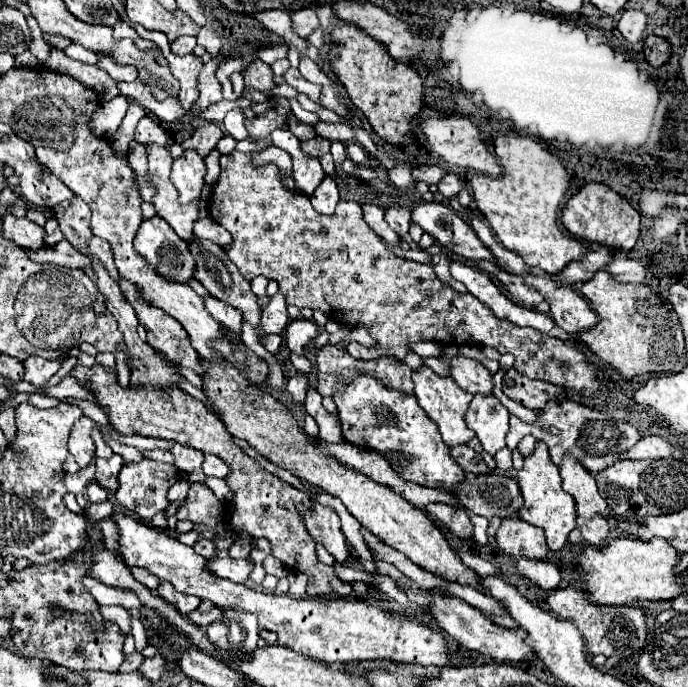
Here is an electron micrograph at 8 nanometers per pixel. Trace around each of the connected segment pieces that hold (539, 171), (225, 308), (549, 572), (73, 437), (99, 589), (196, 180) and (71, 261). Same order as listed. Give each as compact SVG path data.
M500 135L494 139L494 149L496 149L496 155L500 157L502 167L504 167L504 177L502 179L500 177L496 177L496 179L494 177L480 177L480 175L472 177L470 185L472 185L472 195L476 201L476 207L486 217L486 221L492 227L492 231L496 233L498 241L506 249L516 251L528 267L540 267L542 271L546 271L550 275L560 273L570 261L580 259L584 253L582 243L578 239L566 235L562 231L562 227L558 225L558 207L570 189L570 175L566 173L561 160L543 148L538 141L534 141L532 137Z
M206 297L204 299L204 305L208 309L208 313L212 313L212 317L216 317L216 321L220 325L224 325L226 329L234 331L234 333L242 333L242 323L244 323L244 317L238 309L234 309L232 305L220 301L220 299L214 299L214 297Z
M518 559L518 571L520 575L528 577L532 583L546 591L554 591L560 585L562 573L556 563L550 561L528 561L528 559Z
M80 417L80 419L74 423L72 431L70 431L68 449L70 449L70 453L74 455L74 459L76 459L76 463L78 463L80 467L82 467L82 465L88 465L90 459L92 459L92 455L94 455L94 441L92 441L92 437L90 437L90 433L92 433L94 427L98 427L98 425L96 425L92 419Z
M88 575L82 579L82 583L98 601L98 605L120 605L124 609L144 609L136 593L128 593L128 589L112 589L110 585L100 585L100 581L92 581L92 577Z
M192 149L184 151L172 165L172 183L176 185L180 203L190 203L200 197L204 187L206 163Z
M62 239L54 247L40 249L36 253L28 251L28 257L36 263L54 263L66 269L92 269L92 259L84 257L82 253L76 253L76 249L72 249L66 239Z

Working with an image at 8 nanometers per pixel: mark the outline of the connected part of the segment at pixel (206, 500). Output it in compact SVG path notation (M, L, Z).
M192 483L188 497L176 513L176 519L188 519L192 523L204 523L208 527L214 527L224 519L224 509L208 485Z

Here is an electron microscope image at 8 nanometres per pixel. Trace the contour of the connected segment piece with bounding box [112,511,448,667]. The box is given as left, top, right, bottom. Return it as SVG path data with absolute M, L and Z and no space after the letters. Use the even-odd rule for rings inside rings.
M112 513L120 527L120 551L128 565L146 567L162 581L170 581L178 591L208 599L220 609L240 609L258 617L260 629L278 633L278 645L286 645L298 653L314 657L324 663L350 663L350 661L396 661L396 663L418 663L418 665L448 665L446 641L416 617L400 617L384 613L382 609L354 599L296 599L290 595L270 595L248 589L246 585L216 577L206 565L208 559L198 555L192 547L170 537L166 531L144 525L142 521Z

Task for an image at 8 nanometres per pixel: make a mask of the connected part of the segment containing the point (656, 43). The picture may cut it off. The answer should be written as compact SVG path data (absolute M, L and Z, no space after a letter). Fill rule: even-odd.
M648 35L644 41L644 53L650 65L654 67L662 67L664 63L668 63L670 55L672 55L672 47L668 43L668 39L658 37L658 35Z

